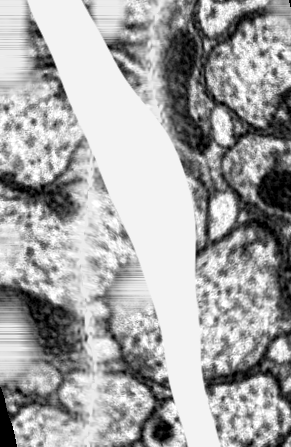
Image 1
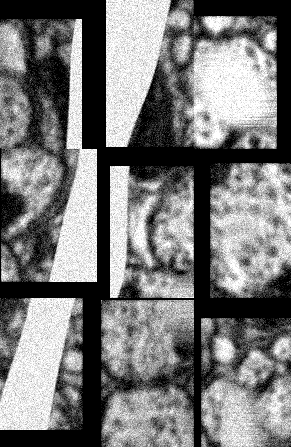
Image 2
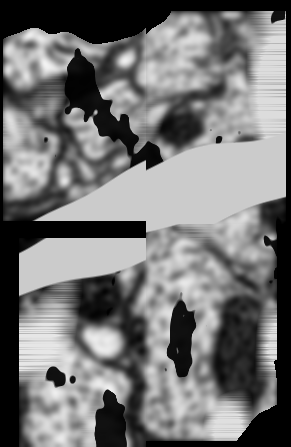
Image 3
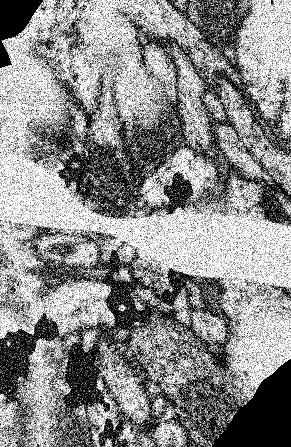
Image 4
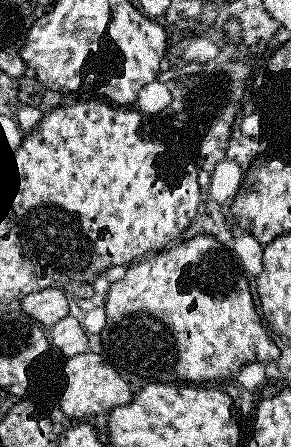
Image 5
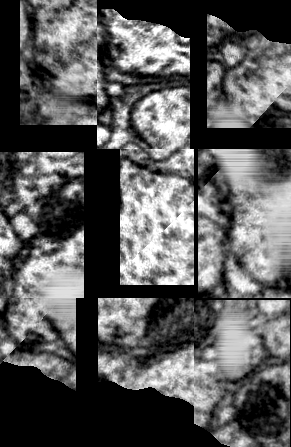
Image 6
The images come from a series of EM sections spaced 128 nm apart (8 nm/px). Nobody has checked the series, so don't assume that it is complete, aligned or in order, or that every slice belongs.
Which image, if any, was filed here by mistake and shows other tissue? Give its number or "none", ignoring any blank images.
4

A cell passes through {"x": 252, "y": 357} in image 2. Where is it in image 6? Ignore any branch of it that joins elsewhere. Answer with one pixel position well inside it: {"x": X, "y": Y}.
{"x": 283, "y": 336}

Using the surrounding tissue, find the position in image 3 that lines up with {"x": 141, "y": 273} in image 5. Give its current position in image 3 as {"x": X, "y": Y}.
{"x": 228, "y": 246}

